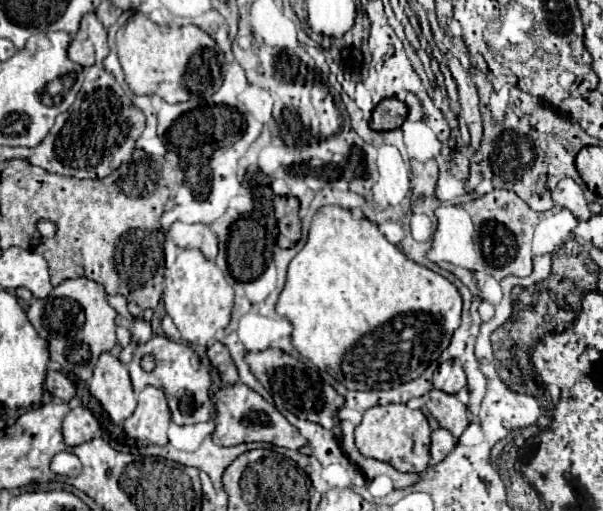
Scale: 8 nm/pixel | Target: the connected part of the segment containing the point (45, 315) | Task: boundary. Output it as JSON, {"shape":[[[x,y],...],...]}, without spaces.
{"shape":[[[65,280],[55,286],[47,298],[33,300],[27,316],[37,334],[49,342],[51,360],[55,360],[65,374],[75,374],[81,380],[89,380],[99,356],[103,352],[111,352],[115,346],[117,312],[105,300],[103,288],[93,280]]]}

